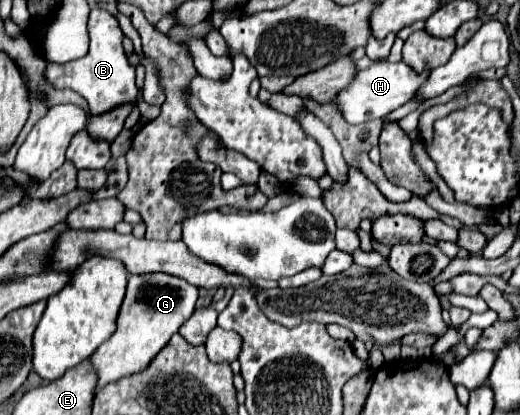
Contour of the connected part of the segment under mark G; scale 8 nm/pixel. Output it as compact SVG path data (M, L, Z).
M167 273L131 275L127 283L127 295L117 319L117 331L91 355L91 363L99 373L97 389L107 385L109 381L117 381L127 373L145 369L151 363L151 357L155 357L155 353L159 353L159 349L167 345L171 335L179 331L183 321L191 317L197 299L199 287L179 277L171 277Z

